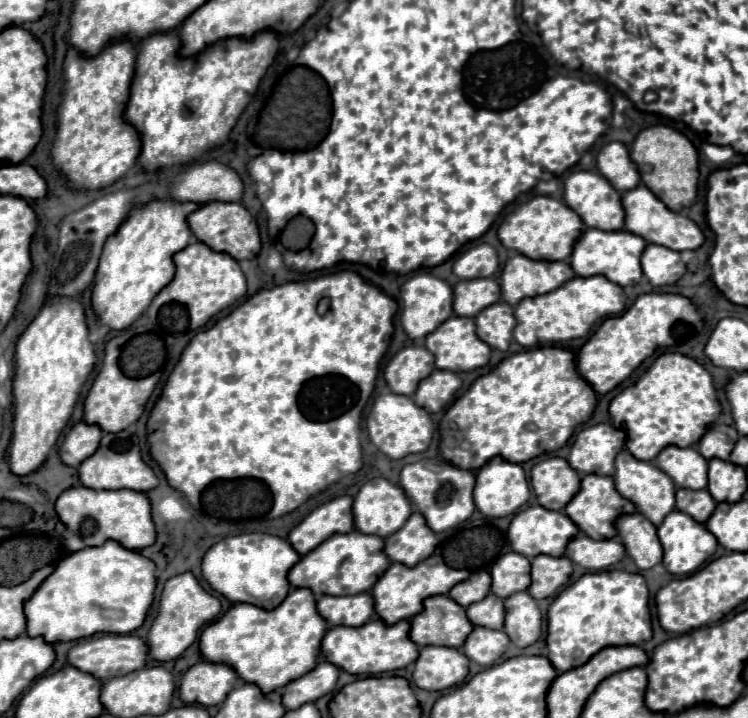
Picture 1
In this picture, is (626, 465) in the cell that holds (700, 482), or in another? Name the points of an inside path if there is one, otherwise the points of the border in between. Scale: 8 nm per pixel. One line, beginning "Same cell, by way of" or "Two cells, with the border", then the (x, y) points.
Two cells, with the border (654, 461), (654, 463), (659, 468), (661, 468), (663, 472), (666, 472), (673, 479), (673, 482), (675, 483), (675, 486), (678, 489)

